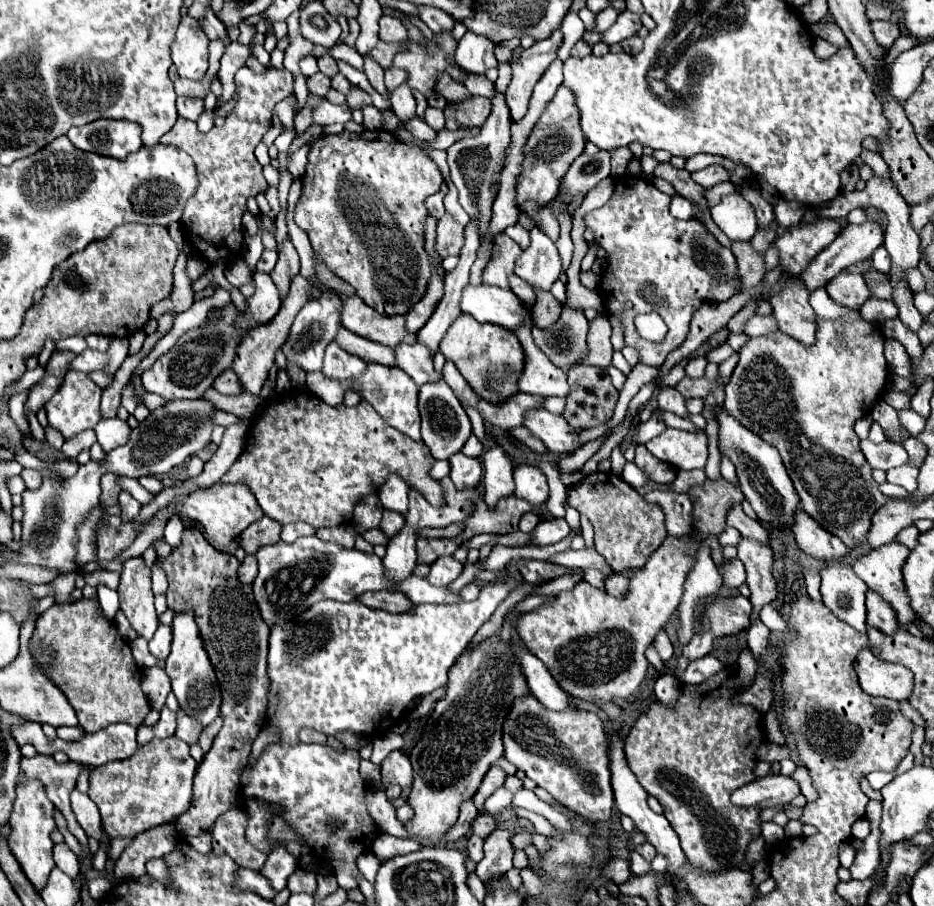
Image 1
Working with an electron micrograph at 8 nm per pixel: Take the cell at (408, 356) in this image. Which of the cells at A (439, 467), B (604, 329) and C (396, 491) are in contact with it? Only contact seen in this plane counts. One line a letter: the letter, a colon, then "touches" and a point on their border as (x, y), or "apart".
A: apart
B: apart
C: apart

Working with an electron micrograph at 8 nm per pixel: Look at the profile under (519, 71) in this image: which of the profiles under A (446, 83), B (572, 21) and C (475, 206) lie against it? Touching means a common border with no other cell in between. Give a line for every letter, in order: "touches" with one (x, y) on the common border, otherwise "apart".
A: apart
B: touches (561, 41)
C: touches (507, 108)

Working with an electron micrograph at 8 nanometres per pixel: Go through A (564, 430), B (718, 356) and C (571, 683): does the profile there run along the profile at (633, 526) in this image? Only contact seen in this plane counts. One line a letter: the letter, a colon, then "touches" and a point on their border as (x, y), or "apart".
A: apart
B: apart
C: touches (652, 553)

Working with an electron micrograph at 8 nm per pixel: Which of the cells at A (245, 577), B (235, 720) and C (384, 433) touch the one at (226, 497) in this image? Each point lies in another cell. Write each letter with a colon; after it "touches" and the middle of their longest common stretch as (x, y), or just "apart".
A: apart
B: touches (210, 542)
C: touches (249, 492)

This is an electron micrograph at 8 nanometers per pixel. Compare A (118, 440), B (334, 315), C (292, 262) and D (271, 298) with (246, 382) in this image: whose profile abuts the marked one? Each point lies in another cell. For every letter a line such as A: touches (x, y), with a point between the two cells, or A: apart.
A: apart
B: touches (292, 323)
C: touches (290, 287)
D: touches (251, 329)

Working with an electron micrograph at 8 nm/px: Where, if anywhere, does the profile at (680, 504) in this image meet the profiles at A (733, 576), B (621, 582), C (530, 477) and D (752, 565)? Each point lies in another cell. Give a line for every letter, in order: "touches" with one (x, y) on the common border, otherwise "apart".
A: apart
B: apart
C: apart
D: apart

